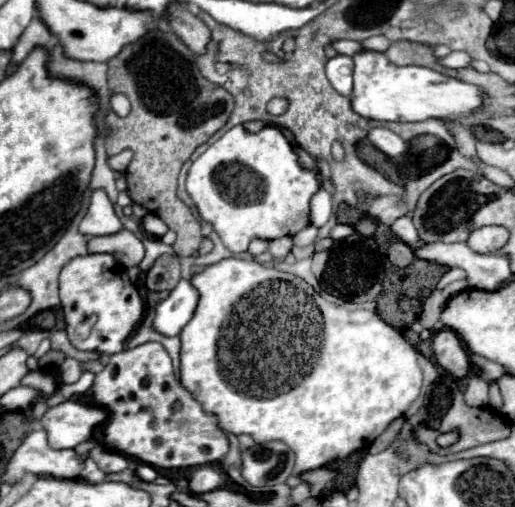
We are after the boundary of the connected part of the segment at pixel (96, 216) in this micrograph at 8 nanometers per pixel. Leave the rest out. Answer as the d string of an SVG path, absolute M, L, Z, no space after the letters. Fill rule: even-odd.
M104 189L90 191L90 205L84 219L78 225L78 231L86 237L96 235L112 235L122 229L120 219L114 213L114 207Z

